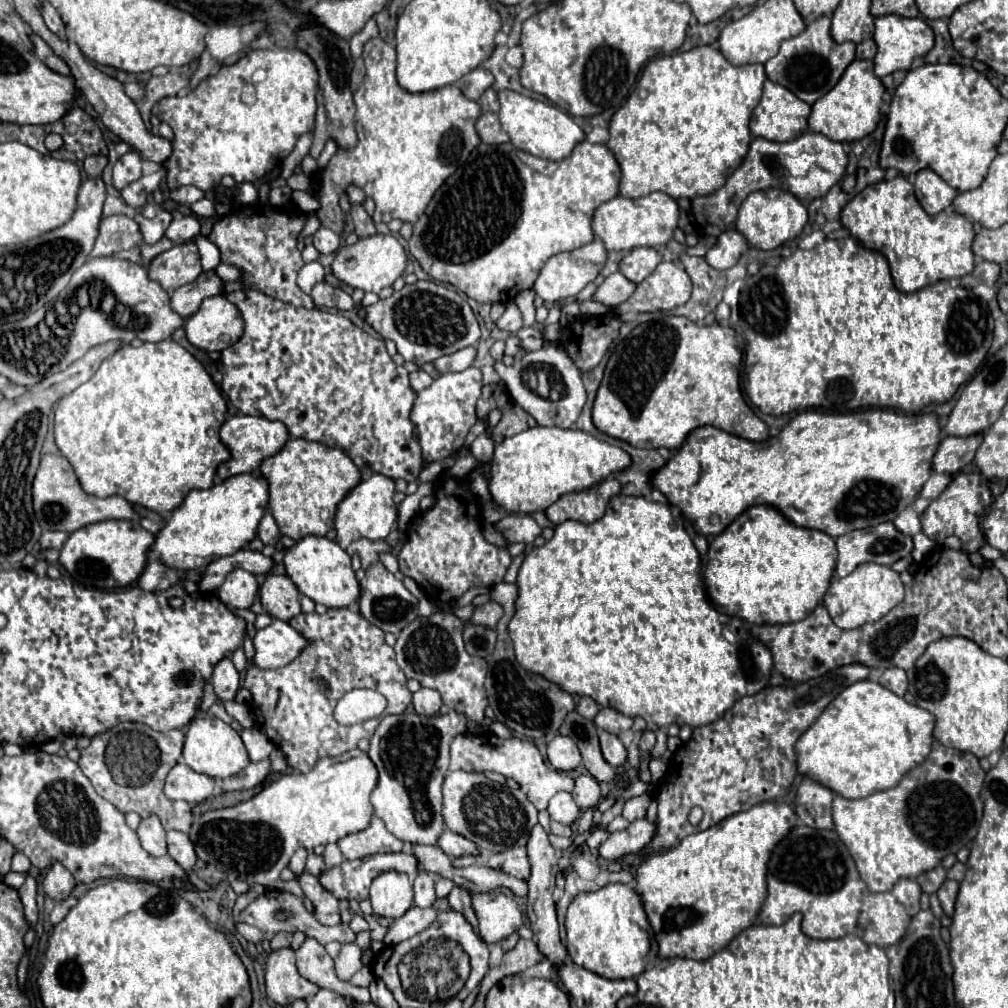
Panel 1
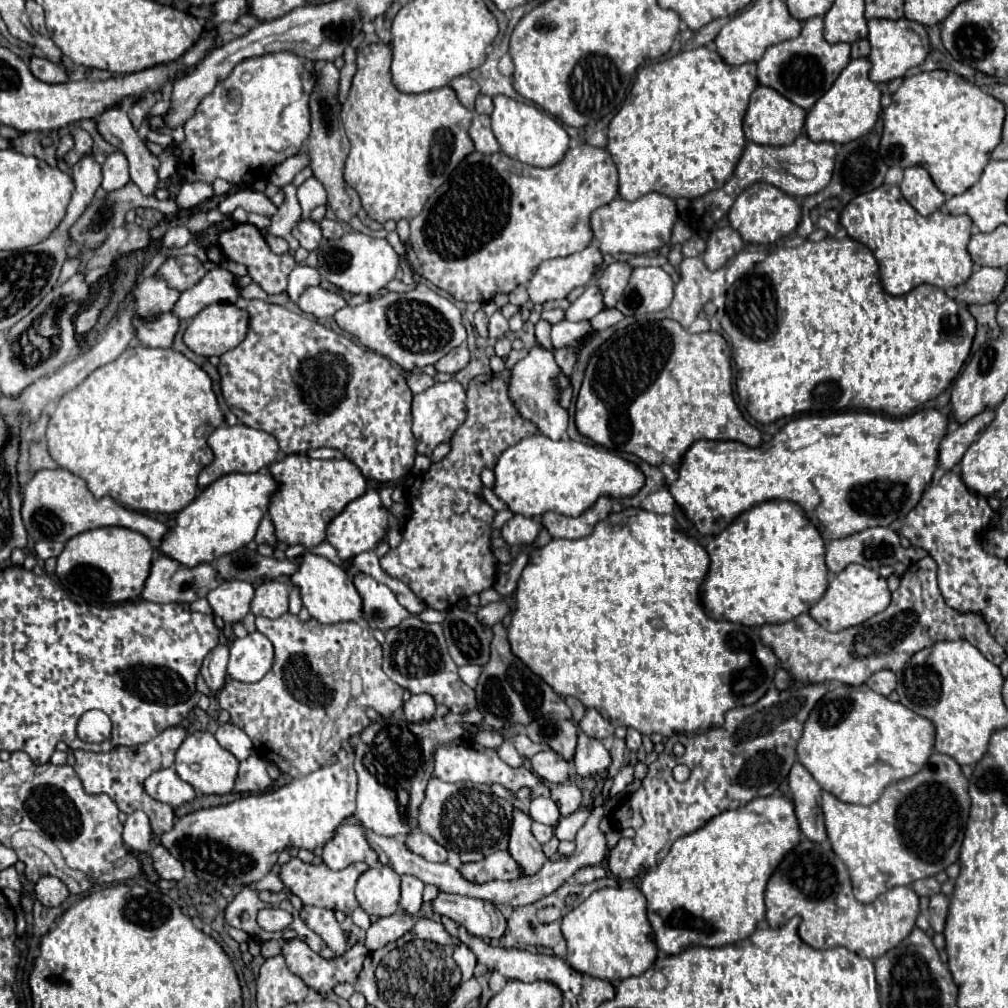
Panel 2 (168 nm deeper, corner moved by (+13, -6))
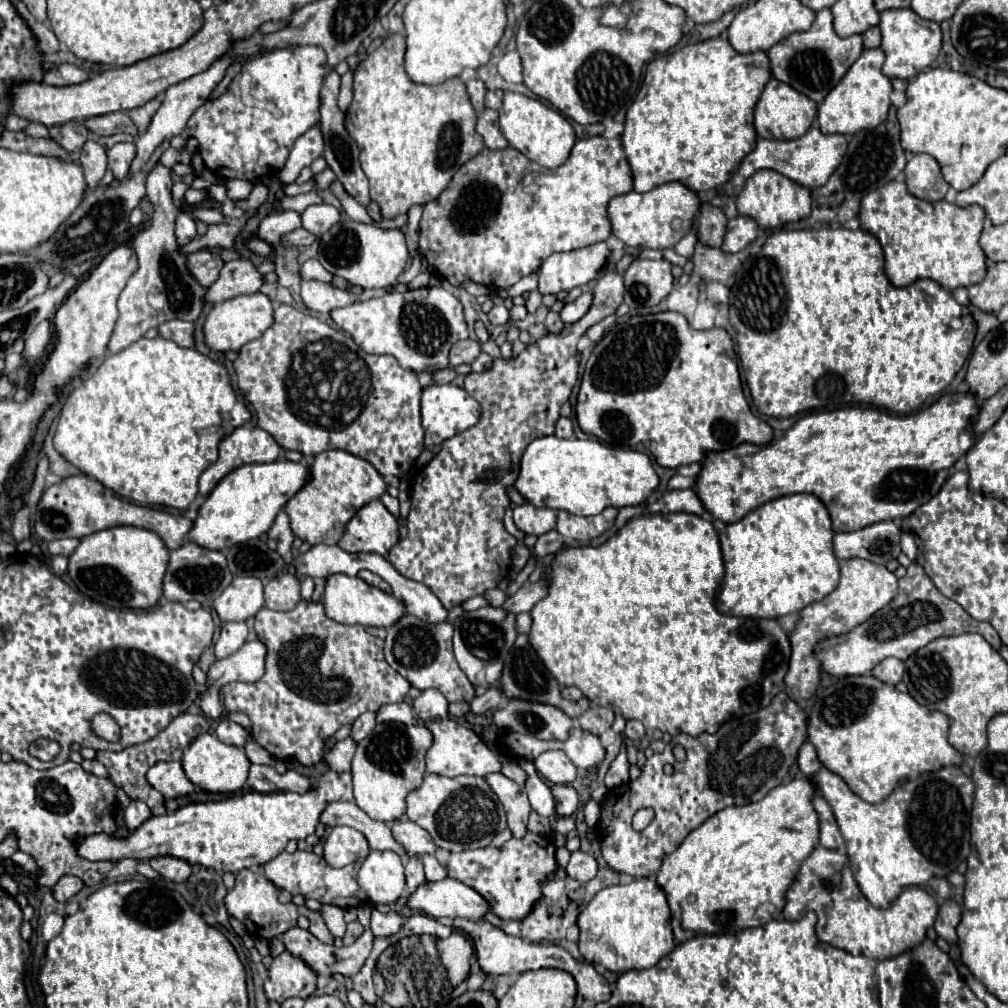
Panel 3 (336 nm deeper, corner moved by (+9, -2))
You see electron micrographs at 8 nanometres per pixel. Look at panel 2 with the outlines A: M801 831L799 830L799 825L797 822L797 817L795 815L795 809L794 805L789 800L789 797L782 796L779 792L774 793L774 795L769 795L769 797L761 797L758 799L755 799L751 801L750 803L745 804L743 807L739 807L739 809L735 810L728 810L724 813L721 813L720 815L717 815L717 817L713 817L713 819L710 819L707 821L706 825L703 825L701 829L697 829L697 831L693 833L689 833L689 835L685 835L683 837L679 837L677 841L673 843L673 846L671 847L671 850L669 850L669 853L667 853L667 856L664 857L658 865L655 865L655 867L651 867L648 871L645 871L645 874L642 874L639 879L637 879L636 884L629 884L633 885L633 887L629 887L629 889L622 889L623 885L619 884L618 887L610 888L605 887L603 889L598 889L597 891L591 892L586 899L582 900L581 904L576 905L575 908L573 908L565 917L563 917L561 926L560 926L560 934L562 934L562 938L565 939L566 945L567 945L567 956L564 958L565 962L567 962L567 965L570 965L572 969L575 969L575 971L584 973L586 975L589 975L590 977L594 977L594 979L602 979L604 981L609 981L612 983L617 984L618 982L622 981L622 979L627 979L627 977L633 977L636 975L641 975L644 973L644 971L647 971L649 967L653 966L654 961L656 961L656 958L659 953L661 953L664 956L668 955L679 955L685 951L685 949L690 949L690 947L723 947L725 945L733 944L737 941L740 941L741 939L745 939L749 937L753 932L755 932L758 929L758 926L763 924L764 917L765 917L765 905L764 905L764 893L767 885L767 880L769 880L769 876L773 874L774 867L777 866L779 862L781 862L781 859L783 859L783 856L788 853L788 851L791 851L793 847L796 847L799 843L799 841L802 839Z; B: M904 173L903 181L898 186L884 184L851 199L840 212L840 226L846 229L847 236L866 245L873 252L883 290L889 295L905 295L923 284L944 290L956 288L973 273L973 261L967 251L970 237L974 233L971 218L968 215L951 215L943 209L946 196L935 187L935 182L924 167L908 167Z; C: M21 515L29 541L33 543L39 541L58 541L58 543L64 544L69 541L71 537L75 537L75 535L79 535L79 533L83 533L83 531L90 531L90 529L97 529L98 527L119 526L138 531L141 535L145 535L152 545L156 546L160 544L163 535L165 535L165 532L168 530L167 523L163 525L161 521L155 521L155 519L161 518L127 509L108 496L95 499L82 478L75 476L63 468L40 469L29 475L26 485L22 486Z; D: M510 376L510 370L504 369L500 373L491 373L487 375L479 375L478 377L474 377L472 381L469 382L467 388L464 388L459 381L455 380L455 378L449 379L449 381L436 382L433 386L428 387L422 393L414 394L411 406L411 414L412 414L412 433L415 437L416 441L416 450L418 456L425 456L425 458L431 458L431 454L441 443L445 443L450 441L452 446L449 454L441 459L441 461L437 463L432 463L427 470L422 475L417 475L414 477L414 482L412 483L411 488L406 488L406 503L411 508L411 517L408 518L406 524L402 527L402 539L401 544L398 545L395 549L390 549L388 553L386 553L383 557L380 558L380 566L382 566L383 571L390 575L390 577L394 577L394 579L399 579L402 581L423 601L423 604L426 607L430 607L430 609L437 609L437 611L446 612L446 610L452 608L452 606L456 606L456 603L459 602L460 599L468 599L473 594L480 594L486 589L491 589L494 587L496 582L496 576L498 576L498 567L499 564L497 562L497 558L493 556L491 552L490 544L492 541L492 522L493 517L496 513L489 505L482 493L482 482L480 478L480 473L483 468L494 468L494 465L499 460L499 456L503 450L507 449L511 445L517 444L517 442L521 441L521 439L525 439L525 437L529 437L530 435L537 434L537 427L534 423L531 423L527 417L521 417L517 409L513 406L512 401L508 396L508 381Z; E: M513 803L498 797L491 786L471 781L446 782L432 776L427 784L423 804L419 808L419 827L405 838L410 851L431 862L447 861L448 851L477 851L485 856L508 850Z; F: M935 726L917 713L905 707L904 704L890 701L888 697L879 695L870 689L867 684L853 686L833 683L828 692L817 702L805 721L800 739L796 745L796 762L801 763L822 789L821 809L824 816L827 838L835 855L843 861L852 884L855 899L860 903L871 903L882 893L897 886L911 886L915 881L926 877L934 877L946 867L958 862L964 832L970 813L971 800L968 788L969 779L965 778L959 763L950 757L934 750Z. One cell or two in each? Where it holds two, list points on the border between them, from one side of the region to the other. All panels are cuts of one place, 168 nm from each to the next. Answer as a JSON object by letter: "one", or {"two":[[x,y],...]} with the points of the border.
{"A":{"two":[[636,883],[637,888],[644,897],[646,918],[653,933],[654,945],[659,952]]},"B":{"two":[[898,186],[902,196],[923,216],[937,209],[942,209]]},"C":"one","D":{"two":[[466,388],[464,401],[465,418],[452,434],[450,442]]},"E":{"two":[[418,830],[422,830],[448,850]]},"F":{"two":[[934,750],[916,772],[891,783],[869,804],[844,802],[830,792],[822,791]]}}

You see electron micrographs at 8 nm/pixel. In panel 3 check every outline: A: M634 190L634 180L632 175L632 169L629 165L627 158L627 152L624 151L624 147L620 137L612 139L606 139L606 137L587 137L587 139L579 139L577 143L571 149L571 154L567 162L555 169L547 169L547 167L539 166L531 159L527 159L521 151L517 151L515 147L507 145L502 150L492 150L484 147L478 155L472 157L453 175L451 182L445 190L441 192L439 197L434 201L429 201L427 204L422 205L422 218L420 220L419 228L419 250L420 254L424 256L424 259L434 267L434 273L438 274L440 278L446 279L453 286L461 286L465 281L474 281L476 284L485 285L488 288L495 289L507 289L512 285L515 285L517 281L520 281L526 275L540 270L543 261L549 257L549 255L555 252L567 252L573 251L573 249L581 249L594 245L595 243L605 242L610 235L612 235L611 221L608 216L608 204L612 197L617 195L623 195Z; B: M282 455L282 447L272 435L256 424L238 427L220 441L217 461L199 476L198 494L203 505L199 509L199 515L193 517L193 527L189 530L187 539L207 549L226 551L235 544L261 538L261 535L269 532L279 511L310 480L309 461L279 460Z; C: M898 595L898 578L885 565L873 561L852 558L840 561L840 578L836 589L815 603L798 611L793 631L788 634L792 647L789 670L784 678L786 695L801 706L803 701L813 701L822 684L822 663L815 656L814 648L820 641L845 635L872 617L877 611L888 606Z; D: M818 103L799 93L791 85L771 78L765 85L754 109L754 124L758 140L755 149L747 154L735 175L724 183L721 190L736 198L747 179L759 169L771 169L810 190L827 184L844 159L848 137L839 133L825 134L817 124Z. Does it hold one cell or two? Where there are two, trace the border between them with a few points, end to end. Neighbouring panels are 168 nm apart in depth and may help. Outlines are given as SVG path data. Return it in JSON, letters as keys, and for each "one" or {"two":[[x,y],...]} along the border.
{"A":"one","B":{"two":[[278,459],[270,462],[241,464],[231,470],[202,499]]},"C":"one","D":{"two":[[816,123],[795,138],[758,138]]}}

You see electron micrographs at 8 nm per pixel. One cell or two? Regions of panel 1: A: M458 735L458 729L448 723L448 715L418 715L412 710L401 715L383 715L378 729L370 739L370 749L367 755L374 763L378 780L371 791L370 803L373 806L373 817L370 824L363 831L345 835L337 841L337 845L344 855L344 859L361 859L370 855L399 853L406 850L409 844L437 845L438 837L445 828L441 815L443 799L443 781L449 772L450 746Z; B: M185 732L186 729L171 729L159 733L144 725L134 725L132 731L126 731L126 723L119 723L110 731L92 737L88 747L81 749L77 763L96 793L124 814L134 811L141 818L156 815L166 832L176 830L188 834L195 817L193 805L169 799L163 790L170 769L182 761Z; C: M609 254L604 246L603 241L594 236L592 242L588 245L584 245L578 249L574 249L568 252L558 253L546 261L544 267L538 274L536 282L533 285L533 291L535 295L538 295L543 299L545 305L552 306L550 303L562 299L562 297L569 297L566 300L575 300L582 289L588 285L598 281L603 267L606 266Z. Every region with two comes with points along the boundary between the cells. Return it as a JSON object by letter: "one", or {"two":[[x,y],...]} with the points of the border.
{"A":{"two":[[373,816],[377,816],[406,845]]},"B":"one","C":"one"}

